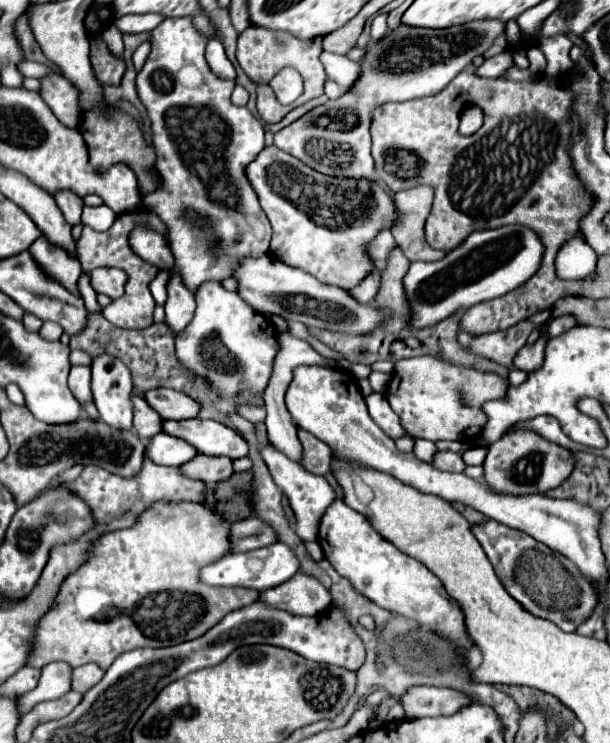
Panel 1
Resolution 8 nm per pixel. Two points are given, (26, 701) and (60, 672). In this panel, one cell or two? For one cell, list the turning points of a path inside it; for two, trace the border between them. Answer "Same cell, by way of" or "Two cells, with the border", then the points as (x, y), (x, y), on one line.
Same cell, by way of (45, 685)

